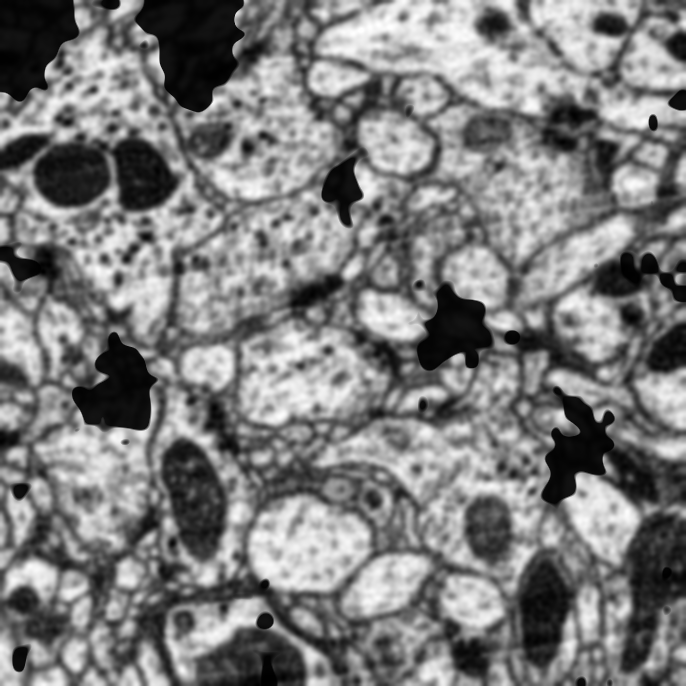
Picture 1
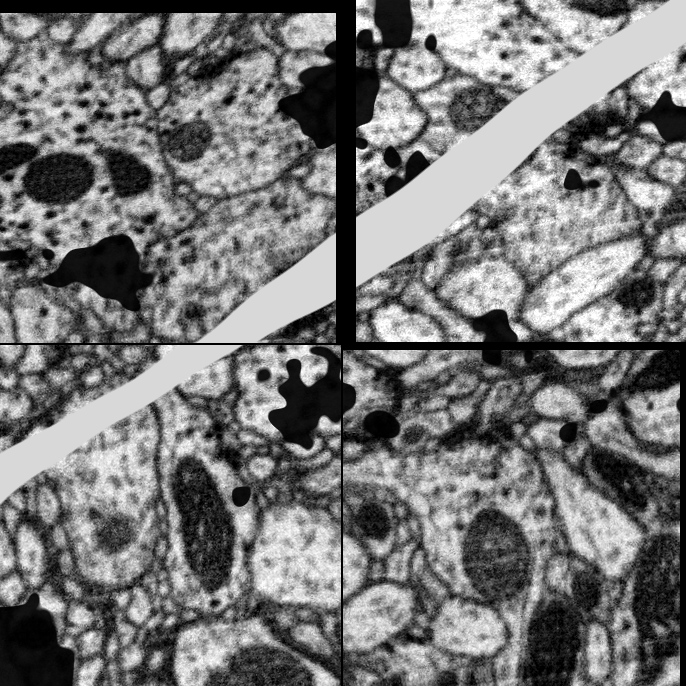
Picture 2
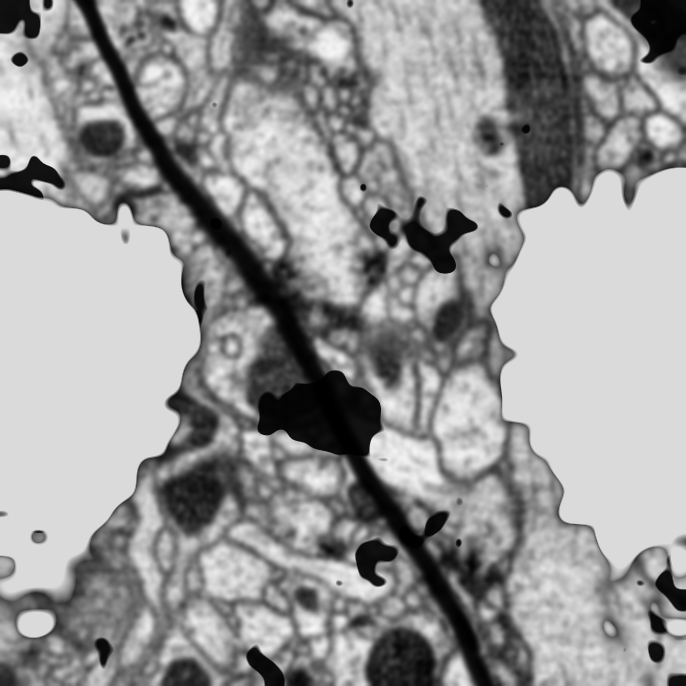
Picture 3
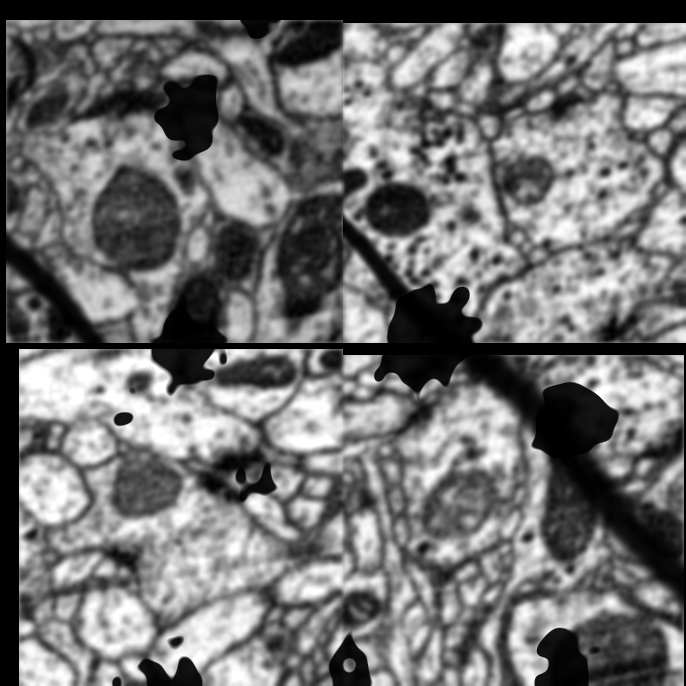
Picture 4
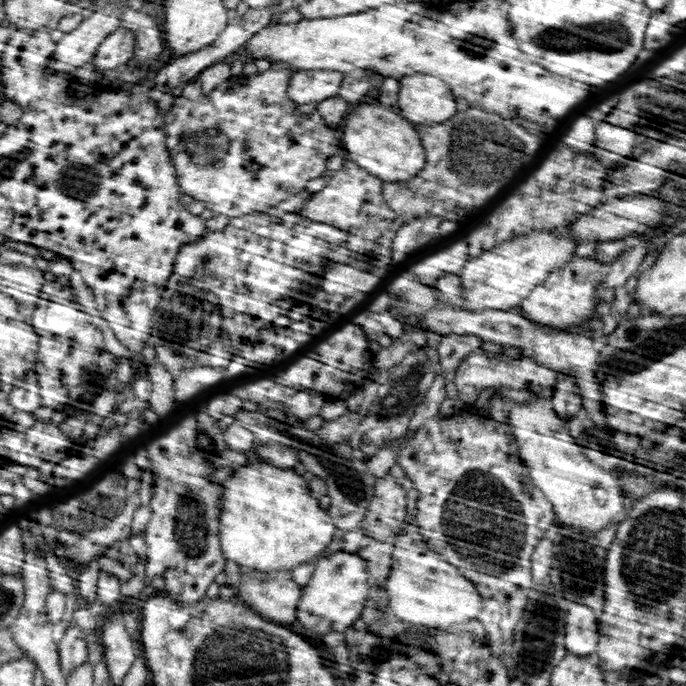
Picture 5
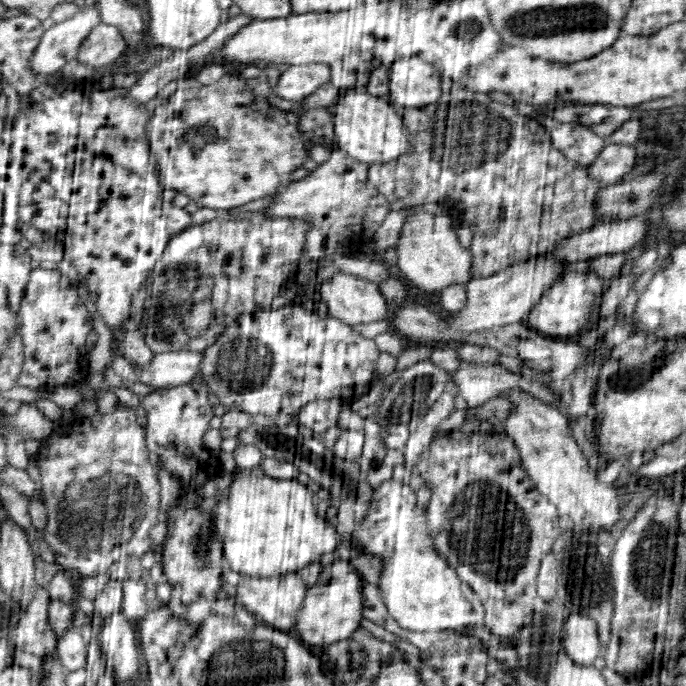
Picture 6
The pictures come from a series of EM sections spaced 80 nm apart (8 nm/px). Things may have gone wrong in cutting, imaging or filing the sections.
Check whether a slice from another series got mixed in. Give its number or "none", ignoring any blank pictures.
3

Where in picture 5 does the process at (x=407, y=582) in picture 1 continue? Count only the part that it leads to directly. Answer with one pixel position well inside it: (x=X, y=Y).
(x=337, y=592)

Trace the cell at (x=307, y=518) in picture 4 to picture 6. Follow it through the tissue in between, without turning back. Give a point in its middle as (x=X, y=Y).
(x=616, y=160)

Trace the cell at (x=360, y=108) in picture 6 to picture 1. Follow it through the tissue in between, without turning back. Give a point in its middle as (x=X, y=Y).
(x=395, y=144)

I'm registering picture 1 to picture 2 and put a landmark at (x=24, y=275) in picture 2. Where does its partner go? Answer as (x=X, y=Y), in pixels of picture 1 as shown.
(x=44, y=281)

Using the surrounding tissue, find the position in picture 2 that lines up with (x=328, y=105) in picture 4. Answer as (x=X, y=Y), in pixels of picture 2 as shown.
(x=670, y=437)

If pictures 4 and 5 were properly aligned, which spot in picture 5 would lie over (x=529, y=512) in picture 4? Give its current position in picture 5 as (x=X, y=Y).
(x=153, y=507)

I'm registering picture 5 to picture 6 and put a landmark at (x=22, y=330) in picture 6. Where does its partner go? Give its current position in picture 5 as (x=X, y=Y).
(x=33, y=345)

